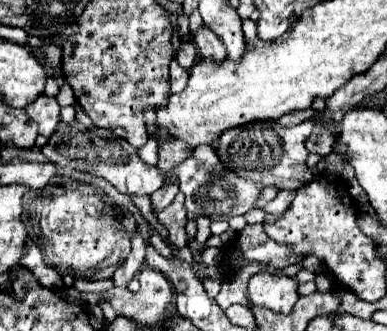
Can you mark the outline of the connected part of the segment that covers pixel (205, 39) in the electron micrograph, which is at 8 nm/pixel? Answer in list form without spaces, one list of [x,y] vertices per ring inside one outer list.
[[[199,27],[193,33],[193,41],[199,47],[199,55],[201,57],[213,57],[213,59],[221,61],[227,55],[225,45],[221,43],[221,39],[209,27]]]

